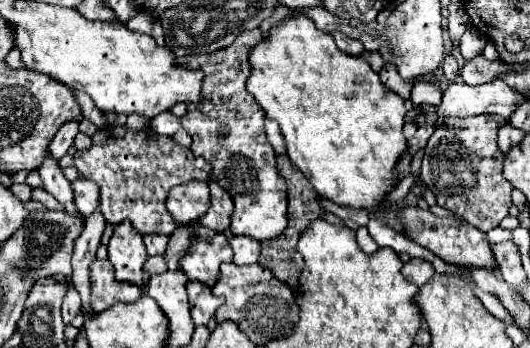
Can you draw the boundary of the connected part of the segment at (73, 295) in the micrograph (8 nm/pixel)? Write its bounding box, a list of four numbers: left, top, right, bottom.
[62,285,80,323]

